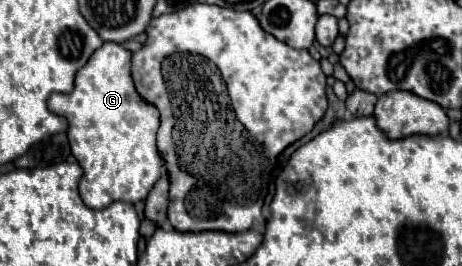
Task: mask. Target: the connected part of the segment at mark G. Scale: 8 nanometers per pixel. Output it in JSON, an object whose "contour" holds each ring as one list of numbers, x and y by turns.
{"contour":[[104,42,78,70,78,80,70,94,52,94,48,108,68,120,68,140,72,154,84,168,80,196,88,208,106,208,112,202,136,204,162,176,164,160,156,148,160,112,144,102,136,92,130,74,132,52,122,44]]}

